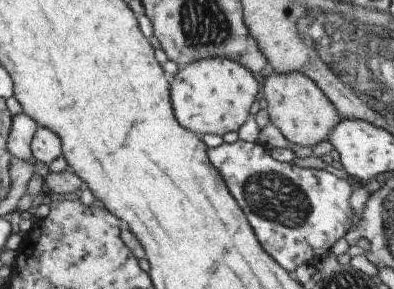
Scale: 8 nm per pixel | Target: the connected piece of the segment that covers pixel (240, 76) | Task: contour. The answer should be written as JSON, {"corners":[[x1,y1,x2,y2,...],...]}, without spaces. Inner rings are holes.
{"corners":[[222,56,197,60,180,68,173,80,173,103,181,125,201,137,237,132,247,121,259,93,259,83,249,71,236,60]]}

